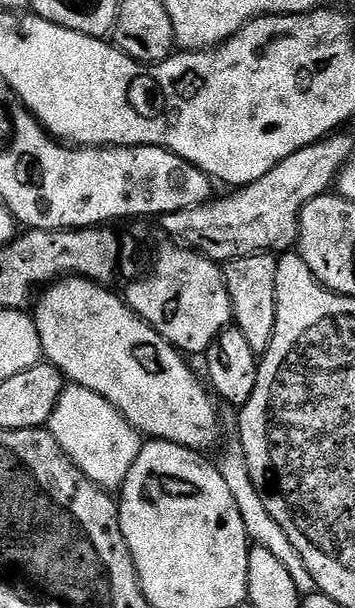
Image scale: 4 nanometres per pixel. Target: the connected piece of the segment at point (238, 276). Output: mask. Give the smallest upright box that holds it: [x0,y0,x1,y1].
[222,253,277,355]

